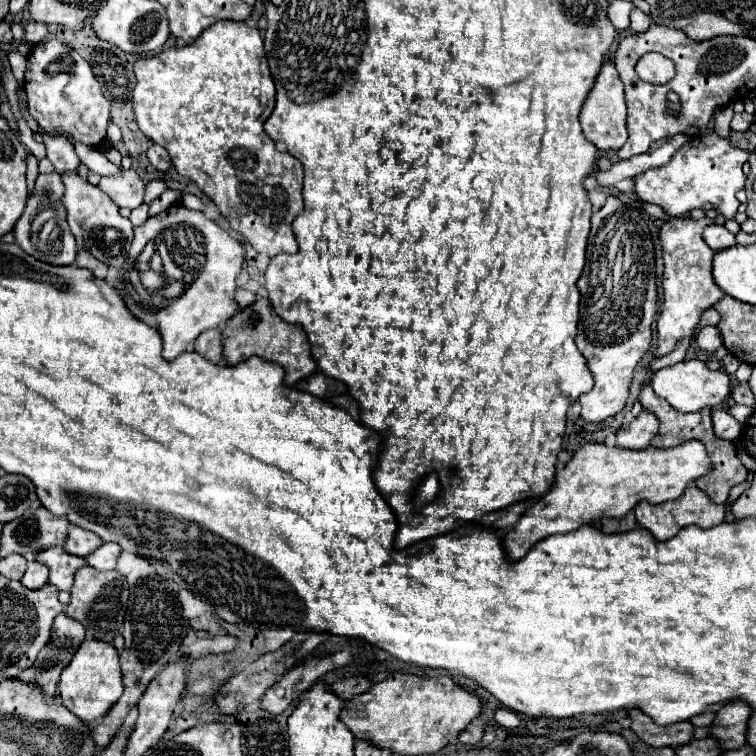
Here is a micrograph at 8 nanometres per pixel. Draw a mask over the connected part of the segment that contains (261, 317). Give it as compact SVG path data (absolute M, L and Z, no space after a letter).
M267 298L253 302L227 322L223 330L223 350L229 364L243 362L249 356L261 356L265 360L281 364L285 368L285 382L289 386L295 386L299 380L317 372L317 362L311 356L311 344L305 330L299 324L283 322Z

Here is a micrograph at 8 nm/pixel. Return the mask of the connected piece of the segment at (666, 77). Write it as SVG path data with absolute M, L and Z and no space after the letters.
M647 54L637 62L635 70L637 70L637 76L645 82L665 84L675 76L675 62L661 54Z

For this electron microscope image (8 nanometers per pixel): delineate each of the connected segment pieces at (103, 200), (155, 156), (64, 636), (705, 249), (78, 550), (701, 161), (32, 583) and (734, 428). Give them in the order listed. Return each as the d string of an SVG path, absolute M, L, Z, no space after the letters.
M67 172L61 178L65 184L63 204L67 208L67 222L77 238L77 246L89 250L97 260L105 262L107 266L123 266L127 262L127 252L133 242L133 226L129 218L123 218L119 214L119 206L97 186L83 180L77 172Z
M151 144L151 148L147 150L147 158L153 164L153 168L159 172L167 172L171 168L171 158L169 158L167 150L157 144Z
M61 612L53 622L51 640L39 652L37 662L31 668L27 668L25 672L21 672L21 676L17 676L17 678L23 682L39 684L45 690L45 694L49 694L49 696L57 694L59 674L71 662L75 648L79 648L83 638L85 638L83 624L79 624L77 620L73 620L73 618L65 616L65 612Z
M667 218L661 226L659 236L663 244L663 306L657 320L657 356L665 356L675 350L679 340L689 338L699 324L703 312L713 308L719 298L723 298L721 288L715 284L711 276L711 260L713 250L701 238L703 228L711 224L711 220L693 220L693 218Z
M69 526L69 538L65 542L65 550L77 556L89 556L91 552L95 552L95 548L99 548L99 544L103 544L103 540L99 540L99 536L95 536L93 532L87 532L79 526Z
M715 132L697 134L671 158L669 164L639 174L635 178L635 194L643 202L661 206L667 216L685 216L695 208L711 204L713 208L719 208L725 218L733 218L739 208L735 194L745 184L741 168L747 158L749 154L731 146L729 138L721 138Z
M31 560L31 562L29 562L27 572L25 572L25 576L21 578L23 586L27 586L27 588L31 588L31 590L43 588L43 586L47 584L47 580L49 580L49 568L47 568L45 564L37 562L37 560Z
M725 408L713 410L713 430L715 430L717 438L729 440L729 442L733 442L735 438L739 438L739 434L741 434L739 422L733 416L729 416Z

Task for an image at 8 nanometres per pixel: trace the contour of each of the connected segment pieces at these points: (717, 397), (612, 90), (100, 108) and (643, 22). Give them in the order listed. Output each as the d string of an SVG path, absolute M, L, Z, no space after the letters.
M685 360L685 362L679 362L675 366L669 366L669 368L661 368L653 380L651 380L651 386L655 390L655 394L663 400L667 400L671 406L675 406L679 412L695 412L695 410L701 410L701 408L715 408L715 406L721 406L723 400L729 396L731 392L731 382L729 382L729 376L723 372L723 370L709 370L705 362L701 360Z
M609 62L601 68L597 80L595 80L595 88L591 90L591 96L587 96L583 108L581 108L581 128L583 134L589 142L593 142L601 152L609 152L609 150L619 150L627 138L629 138L629 130L627 130L627 122L625 122L625 98L623 98L623 84L619 80L619 74L615 70L615 64Z
M43 40L31 48L25 70L25 92L29 100L29 112L39 122L39 126L51 136L65 136L71 142L81 142L87 146L101 146L107 136L107 124L111 122L111 102L103 96L101 84L91 72L89 62L85 62L71 46L57 40Z
M641 10L631 12L631 26L629 26L629 28L631 28L633 32L643 32L643 30L649 28L649 24L651 24L651 16L643 14Z

